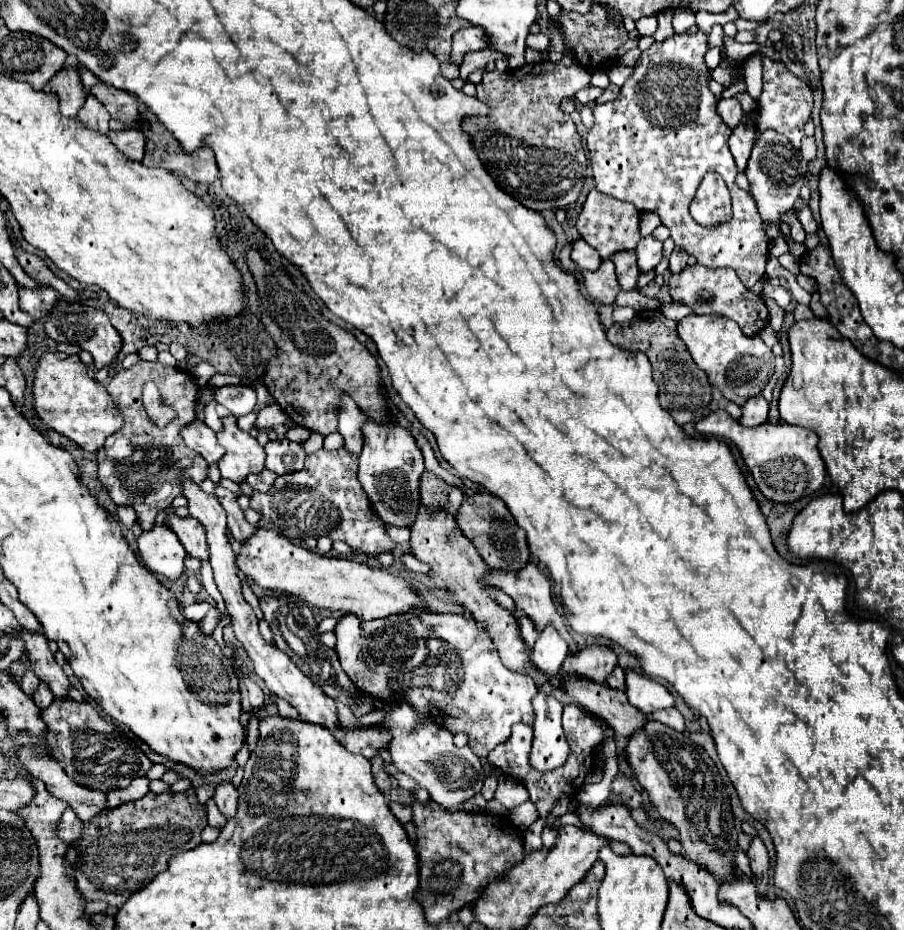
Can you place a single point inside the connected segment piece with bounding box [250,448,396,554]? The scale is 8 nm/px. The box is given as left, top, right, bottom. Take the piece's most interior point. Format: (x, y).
(298, 503)

